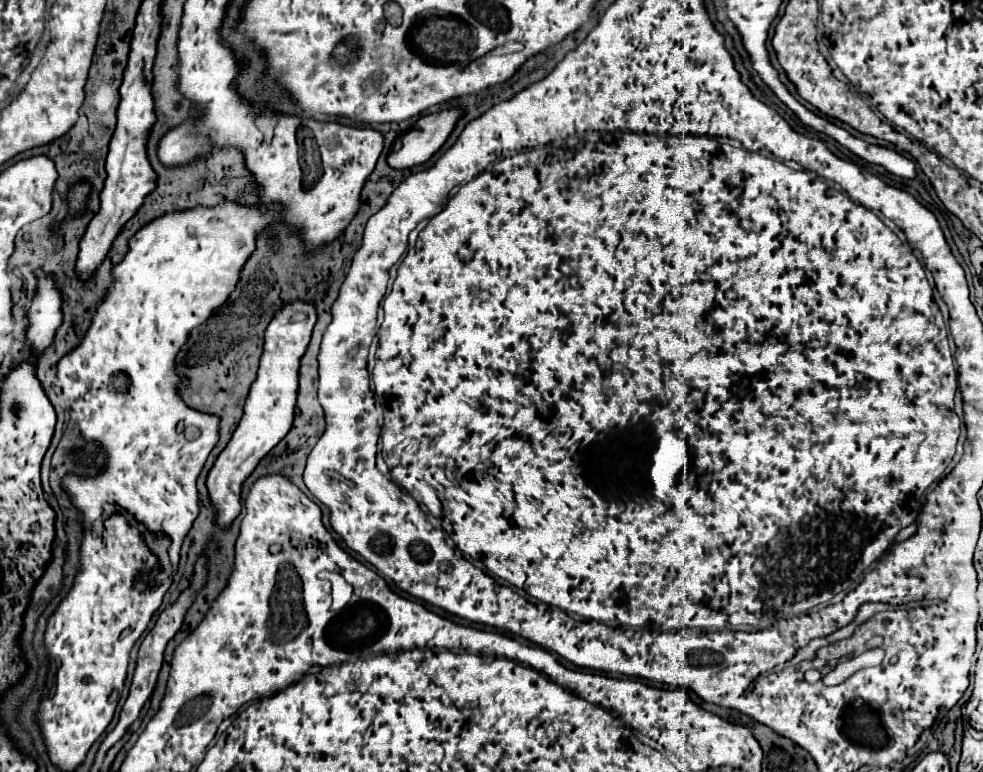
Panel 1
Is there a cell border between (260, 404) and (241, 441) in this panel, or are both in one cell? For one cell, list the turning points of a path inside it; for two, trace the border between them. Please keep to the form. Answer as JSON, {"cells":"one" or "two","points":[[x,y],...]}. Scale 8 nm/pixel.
{"cells":"one","points":[[251,424]]}

